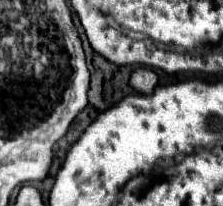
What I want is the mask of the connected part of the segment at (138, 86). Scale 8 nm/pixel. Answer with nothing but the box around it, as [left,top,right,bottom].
[130,66,158,94]

